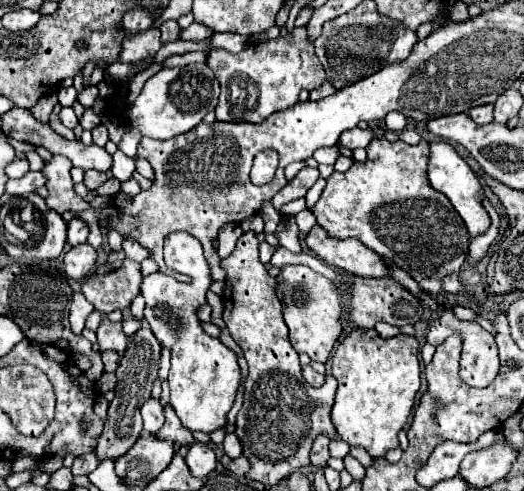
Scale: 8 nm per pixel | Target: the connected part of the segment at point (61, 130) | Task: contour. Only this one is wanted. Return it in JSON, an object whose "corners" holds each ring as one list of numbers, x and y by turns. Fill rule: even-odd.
{"corners":[[56,105,56,107,54,107,54,111,52,111,52,115,50,115,50,127,52,127,52,129,58,133,58,135,62,135,62,137,78,141,78,139,76,139,76,135,74,135,74,131,72,131,72,129,68,129,68,127,64,127,64,125,60,123,60,119,58,119,60,109,62,109,60,105]]}

